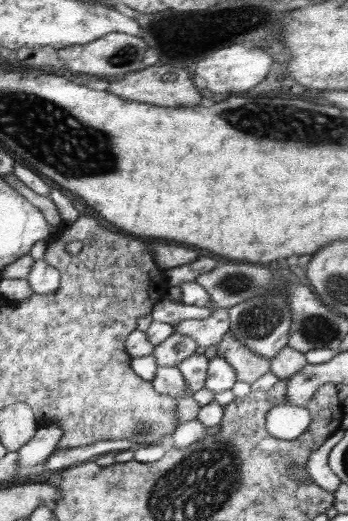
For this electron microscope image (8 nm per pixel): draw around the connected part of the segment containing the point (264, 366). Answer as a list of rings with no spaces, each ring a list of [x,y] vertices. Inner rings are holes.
[[[226,332],[222,342],[217,344],[216,352],[217,356],[224,358],[232,366],[237,380],[246,382],[246,384],[254,384],[260,376],[270,372],[270,361],[254,354],[230,332]]]

